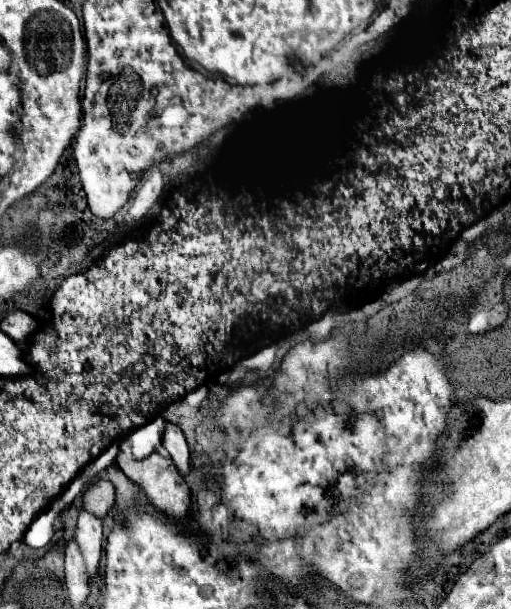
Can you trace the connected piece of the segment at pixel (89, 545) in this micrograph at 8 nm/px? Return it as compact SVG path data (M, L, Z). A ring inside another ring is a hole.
M83 509L79 513L79 519L77 519L75 539L77 539L79 547L81 547L81 553L83 553L89 575L95 575L99 559L101 559L101 539L103 539L103 535L101 535L101 519Z

